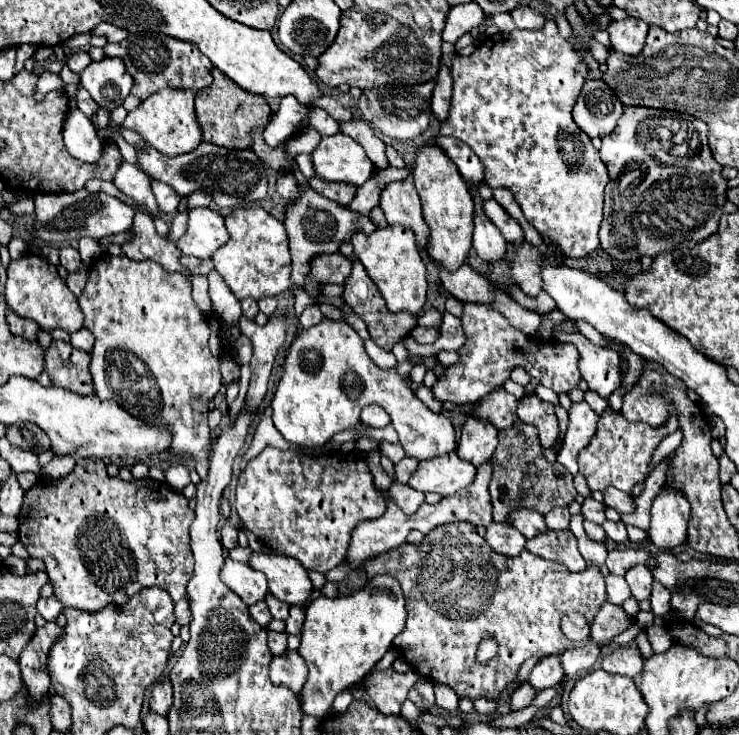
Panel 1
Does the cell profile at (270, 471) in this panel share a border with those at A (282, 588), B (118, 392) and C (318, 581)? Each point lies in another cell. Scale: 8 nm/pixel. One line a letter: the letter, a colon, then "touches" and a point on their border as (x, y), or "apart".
A: touches (296, 559)
B: apart
C: touches (316, 571)

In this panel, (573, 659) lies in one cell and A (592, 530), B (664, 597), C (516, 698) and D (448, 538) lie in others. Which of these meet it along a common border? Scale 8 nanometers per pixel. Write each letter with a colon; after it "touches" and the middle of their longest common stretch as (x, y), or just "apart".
A: apart
B: apart
C: apart
D: touches (566, 650)

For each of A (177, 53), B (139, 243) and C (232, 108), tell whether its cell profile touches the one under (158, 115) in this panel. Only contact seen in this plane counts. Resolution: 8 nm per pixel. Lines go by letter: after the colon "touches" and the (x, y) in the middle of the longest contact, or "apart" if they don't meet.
A: touches (169, 87)
B: apart
C: touches (197, 117)

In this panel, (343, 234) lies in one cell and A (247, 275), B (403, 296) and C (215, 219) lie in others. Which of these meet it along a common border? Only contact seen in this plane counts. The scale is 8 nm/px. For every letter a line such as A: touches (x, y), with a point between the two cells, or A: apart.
A: touches (289, 248)
B: touches (363, 232)
C: apart

